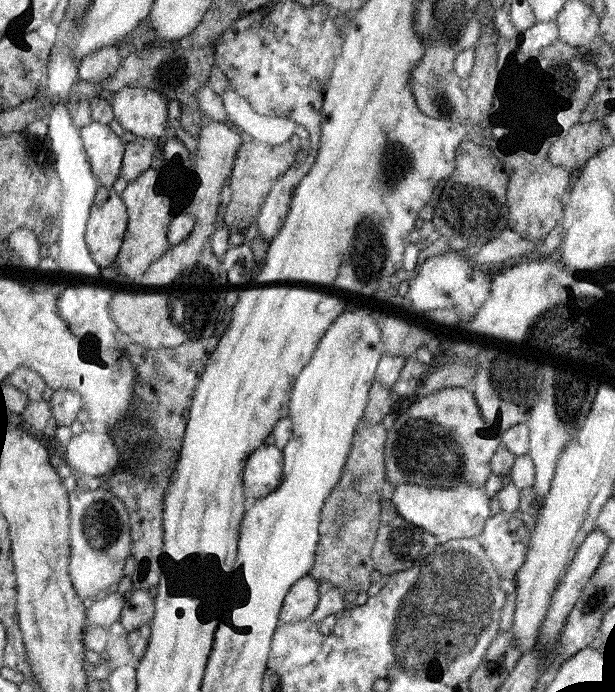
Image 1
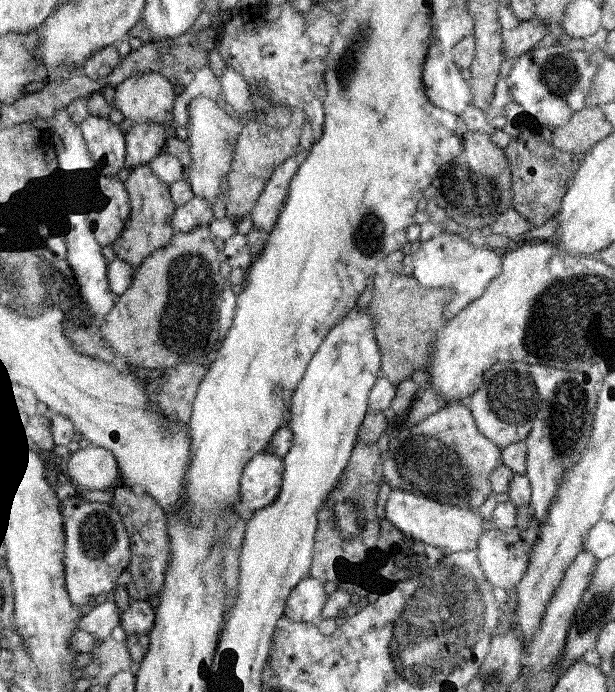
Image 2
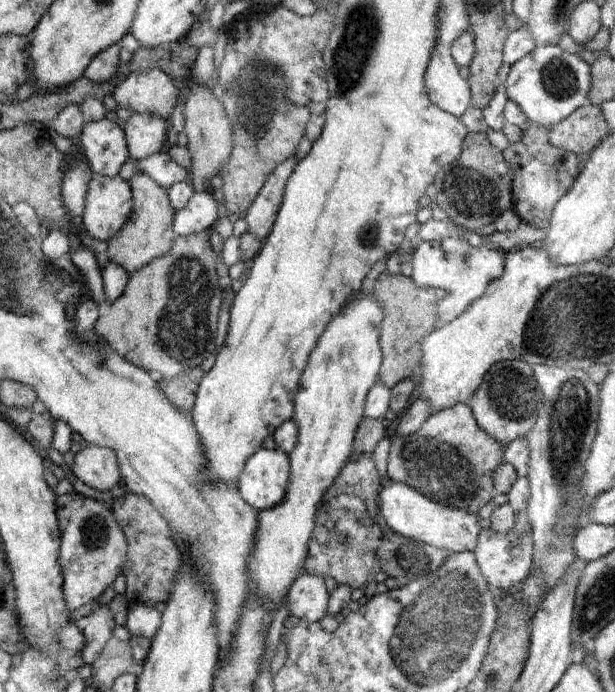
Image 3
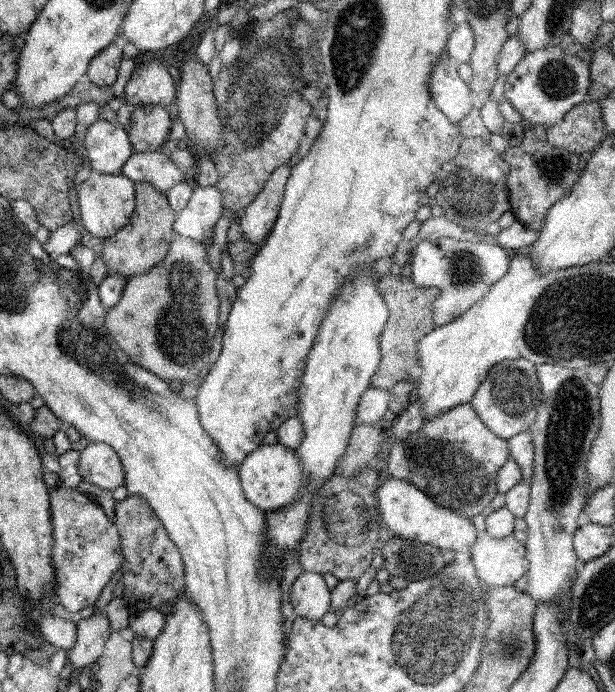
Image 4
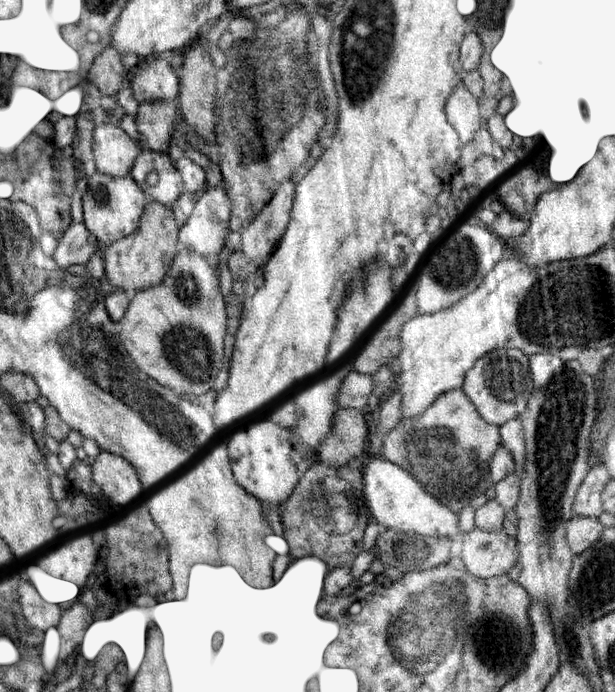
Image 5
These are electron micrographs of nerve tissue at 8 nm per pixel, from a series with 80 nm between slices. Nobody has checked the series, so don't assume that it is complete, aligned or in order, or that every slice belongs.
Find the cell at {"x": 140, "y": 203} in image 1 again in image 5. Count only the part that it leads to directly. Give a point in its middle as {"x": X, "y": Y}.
{"x": 142, "y": 261}

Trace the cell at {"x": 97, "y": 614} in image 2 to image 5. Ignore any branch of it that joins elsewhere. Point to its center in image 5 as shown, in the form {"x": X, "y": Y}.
{"x": 75, "y": 628}

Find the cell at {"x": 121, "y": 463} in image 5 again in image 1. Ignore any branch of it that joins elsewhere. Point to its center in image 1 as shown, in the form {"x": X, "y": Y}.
{"x": 91, "y": 455}

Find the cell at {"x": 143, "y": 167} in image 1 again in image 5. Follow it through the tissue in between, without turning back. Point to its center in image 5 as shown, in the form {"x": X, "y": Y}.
{"x": 155, "y": 121}

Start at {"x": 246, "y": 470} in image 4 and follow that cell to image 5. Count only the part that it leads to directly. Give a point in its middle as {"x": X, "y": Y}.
{"x": 267, "y": 462}

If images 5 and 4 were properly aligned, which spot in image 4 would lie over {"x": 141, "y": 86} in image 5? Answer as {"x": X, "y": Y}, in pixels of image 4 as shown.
{"x": 138, "y": 83}

